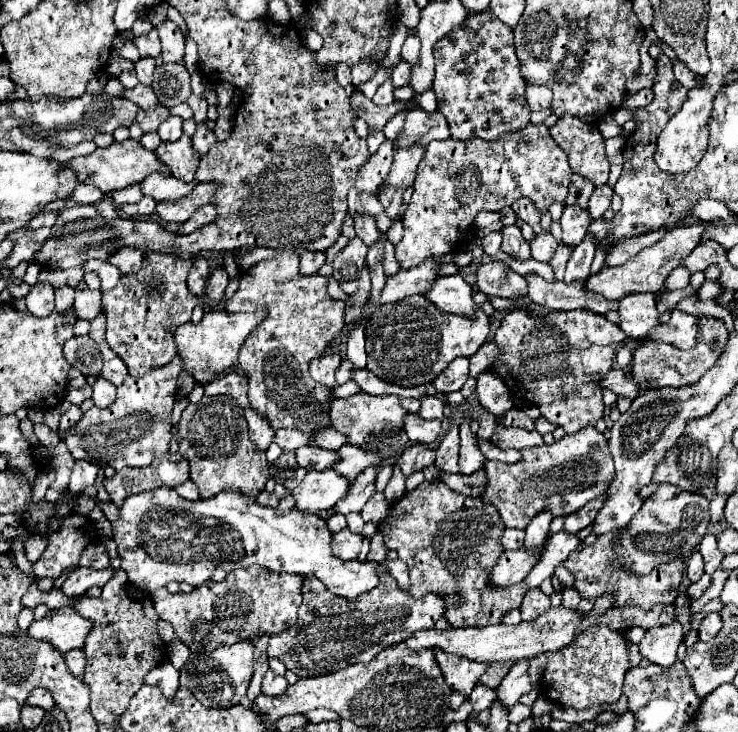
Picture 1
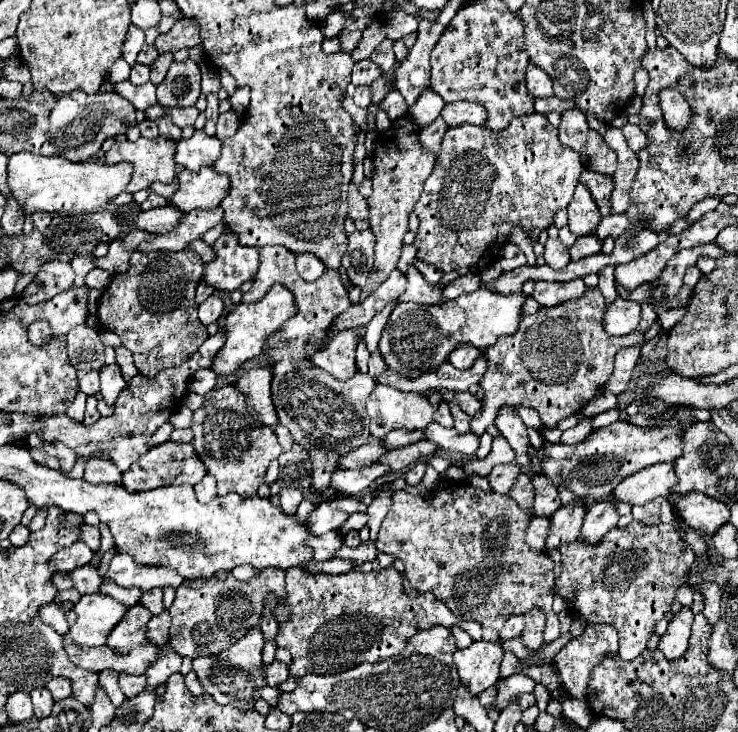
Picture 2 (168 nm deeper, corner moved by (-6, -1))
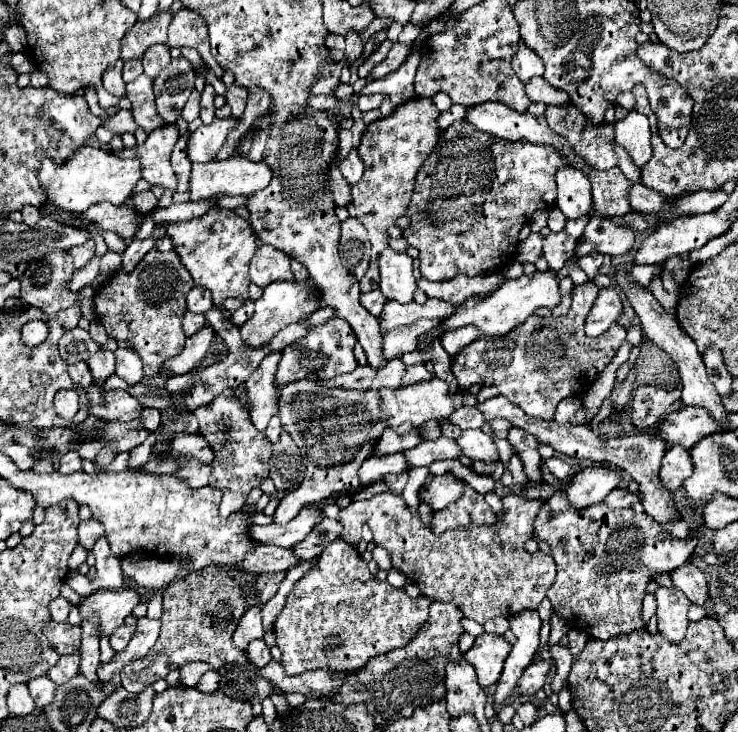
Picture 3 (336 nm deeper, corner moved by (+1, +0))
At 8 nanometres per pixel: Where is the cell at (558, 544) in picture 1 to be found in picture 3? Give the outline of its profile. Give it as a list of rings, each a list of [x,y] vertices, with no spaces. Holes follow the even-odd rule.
[[[616,487],[606,499],[604,503],[610,507],[610,509],[624,509],[624,507],[630,507],[632,503],[640,501],[640,491],[638,493],[630,493],[626,487]]]

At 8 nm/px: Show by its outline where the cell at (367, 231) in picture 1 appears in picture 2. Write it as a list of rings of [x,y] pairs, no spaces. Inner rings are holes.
[[[351,184],[351,188],[349,188],[349,218],[353,218],[353,220],[369,220],[369,206],[361,198],[355,184]]]

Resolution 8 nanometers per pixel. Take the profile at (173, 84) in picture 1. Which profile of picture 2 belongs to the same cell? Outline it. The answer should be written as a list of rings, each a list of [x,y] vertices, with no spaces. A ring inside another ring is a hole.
[[[193,60],[173,62],[165,80],[157,86],[157,102],[161,106],[195,106],[201,94],[201,72]]]

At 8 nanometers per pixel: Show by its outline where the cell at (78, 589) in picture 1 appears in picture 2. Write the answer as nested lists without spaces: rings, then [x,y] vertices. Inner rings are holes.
[[[117,554],[107,572],[103,574],[103,580],[113,580],[115,584],[123,588],[143,588],[145,592],[151,588],[163,588],[163,586],[181,586],[183,578],[175,574],[175,570],[167,568],[155,568],[155,566],[137,566],[127,554]]]

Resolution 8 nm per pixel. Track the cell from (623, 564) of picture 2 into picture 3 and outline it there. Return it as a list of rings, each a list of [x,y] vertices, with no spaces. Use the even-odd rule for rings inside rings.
[[[540,461],[540,471],[544,473],[544,483],[552,485],[554,489],[554,495],[546,501],[534,523],[534,533],[550,545],[557,565],[556,583],[546,593],[554,607],[554,613],[572,627],[582,629],[588,637],[602,641],[608,637],[630,633],[634,629],[642,629],[644,621],[640,615],[648,581],[654,573],[668,573],[670,569],[684,565],[698,545],[696,533],[692,531],[690,539],[672,539],[668,533],[662,531],[660,523],[648,517],[648,513],[634,513],[632,509],[608,509],[604,503],[590,505],[588,509],[572,509],[562,489],[562,481],[544,467],[544,461]]]

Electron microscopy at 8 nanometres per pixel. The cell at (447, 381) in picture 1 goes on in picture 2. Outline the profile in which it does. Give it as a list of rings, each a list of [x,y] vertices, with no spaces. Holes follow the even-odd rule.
[[[459,346],[453,354],[449,354],[449,364],[453,364],[453,368],[457,370],[467,370],[473,366],[473,362],[477,360],[481,352],[475,350],[473,346]]]

